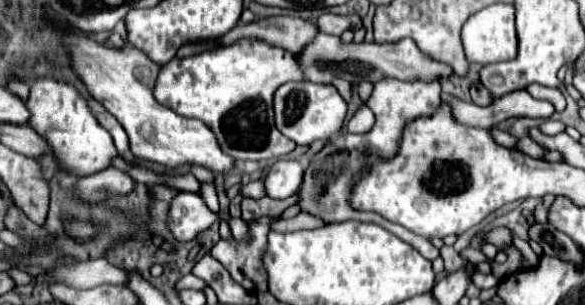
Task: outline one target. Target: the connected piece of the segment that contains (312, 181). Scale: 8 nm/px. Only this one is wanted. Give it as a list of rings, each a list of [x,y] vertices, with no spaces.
[[[382,79],[380,83],[374,83],[374,93],[366,101],[366,105],[374,111],[376,123],[372,131],[364,135],[350,135],[342,133],[342,137],[332,137],[320,153],[316,153],[310,161],[310,165],[304,169],[302,185],[298,189],[298,207],[300,211],[322,219],[324,223],[334,223],[334,221],[372,221],[386,231],[394,233],[402,241],[408,241],[416,251],[420,251],[426,259],[434,261],[438,257],[438,249],[430,243],[430,239],[424,239],[420,235],[414,235],[412,231],[404,229],[402,225],[394,225],[386,221],[384,217],[376,213],[364,213],[356,211],[350,205],[350,193],[352,193],[352,183],[356,183],[368,169],[366,169],[366,155],[380,155],[382,159],[392,159],[398,153],[400,141],[402,141],[402,131],[406,123],[418,119],[418,117],[428,117],[440,107],[440,83],[406,83],[406,81],[396,81],[396,79]]]

